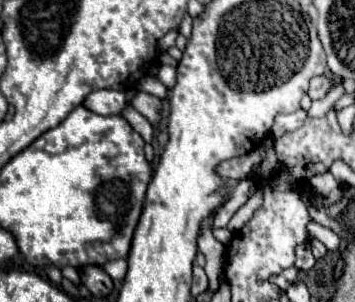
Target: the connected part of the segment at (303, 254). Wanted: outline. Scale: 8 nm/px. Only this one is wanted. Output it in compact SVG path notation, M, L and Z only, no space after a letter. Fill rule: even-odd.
M301 243L298 245L295 254L295 267L297 267L299 271L309 271L309 269L315 265L315 257L313 257L313 253L311 253L311 249L309 249L309 243Z

